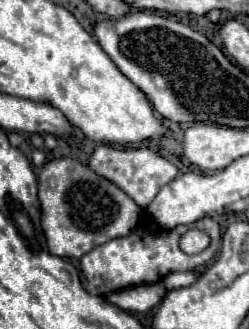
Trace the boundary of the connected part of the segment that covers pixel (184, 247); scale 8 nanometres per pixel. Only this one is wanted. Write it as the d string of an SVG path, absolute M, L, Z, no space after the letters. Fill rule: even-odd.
M191 229L188 233L182 235L180 239L179 246L180 249L186 254L198 254L206 249L210 245L209 236L198 229ZM200 241L200 243L198 243Z

